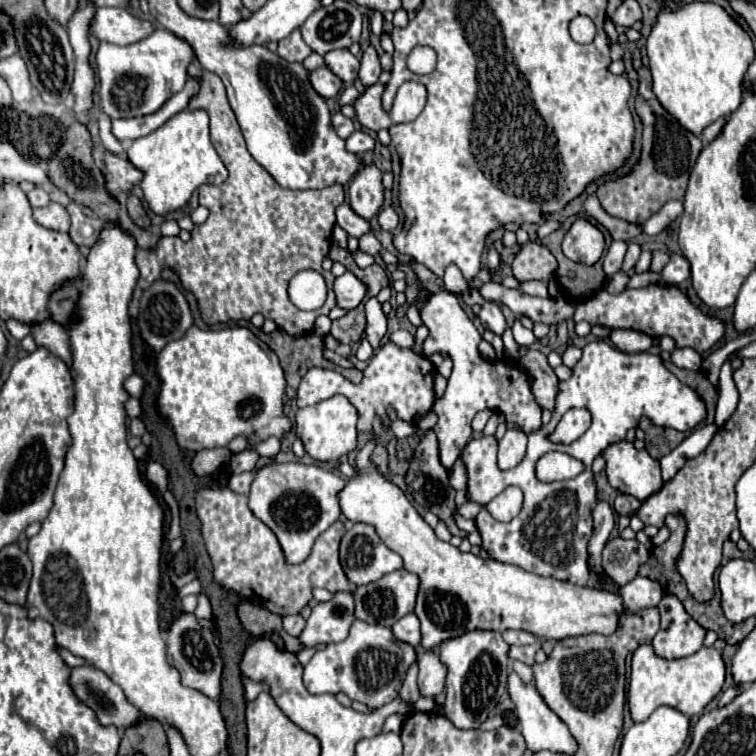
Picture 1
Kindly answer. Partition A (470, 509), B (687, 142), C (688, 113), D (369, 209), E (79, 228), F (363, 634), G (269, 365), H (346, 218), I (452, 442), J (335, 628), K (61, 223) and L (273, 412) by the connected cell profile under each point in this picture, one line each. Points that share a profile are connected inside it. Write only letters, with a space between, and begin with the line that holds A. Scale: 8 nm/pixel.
A
B
C
D
E
F
G L
H
I
J
K

